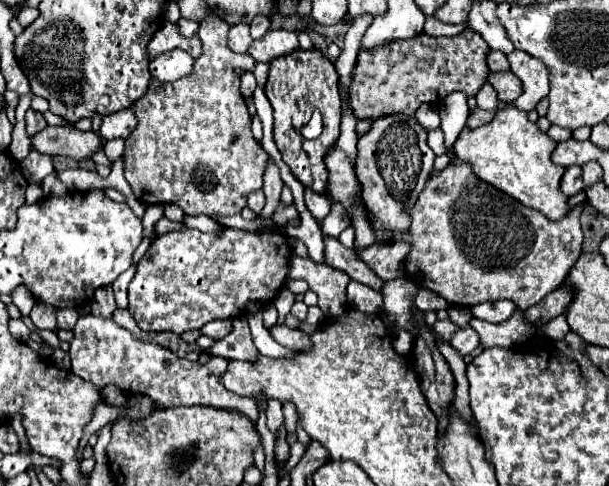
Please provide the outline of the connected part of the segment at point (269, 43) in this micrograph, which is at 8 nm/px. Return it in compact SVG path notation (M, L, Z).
M269 30L261 40L255 40L249 46L249 54L257 62L265 64L271 64L275 58L293 54L295 50L299 50L299 38L289 30Z

